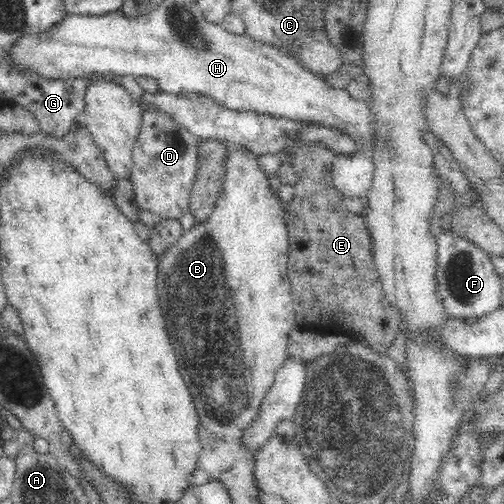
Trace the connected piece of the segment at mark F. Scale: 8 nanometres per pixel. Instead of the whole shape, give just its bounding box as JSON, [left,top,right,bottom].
[436,231,502,320]

